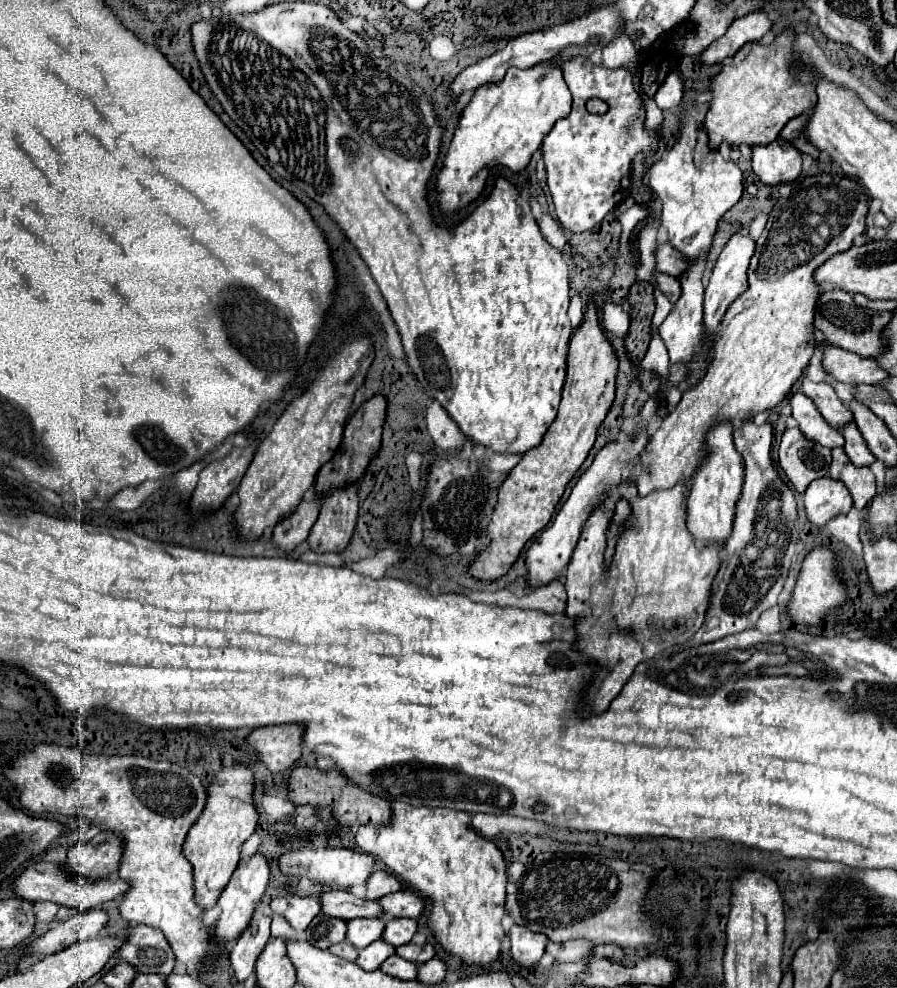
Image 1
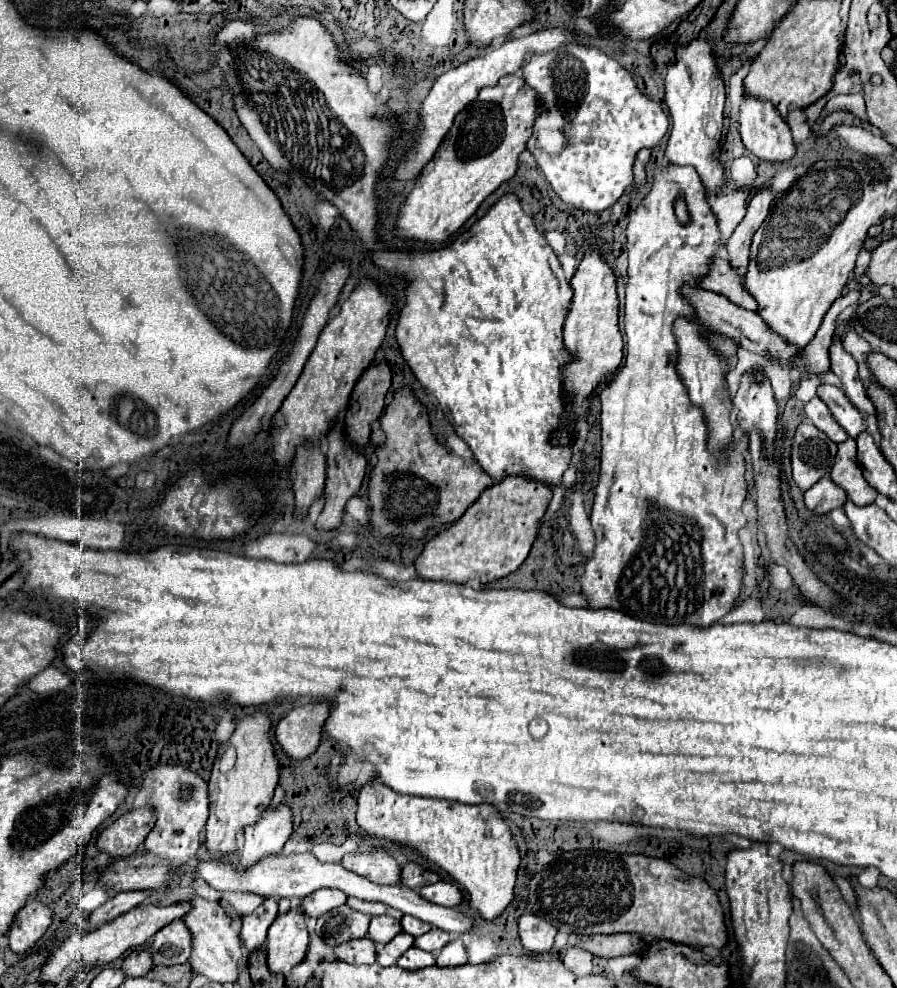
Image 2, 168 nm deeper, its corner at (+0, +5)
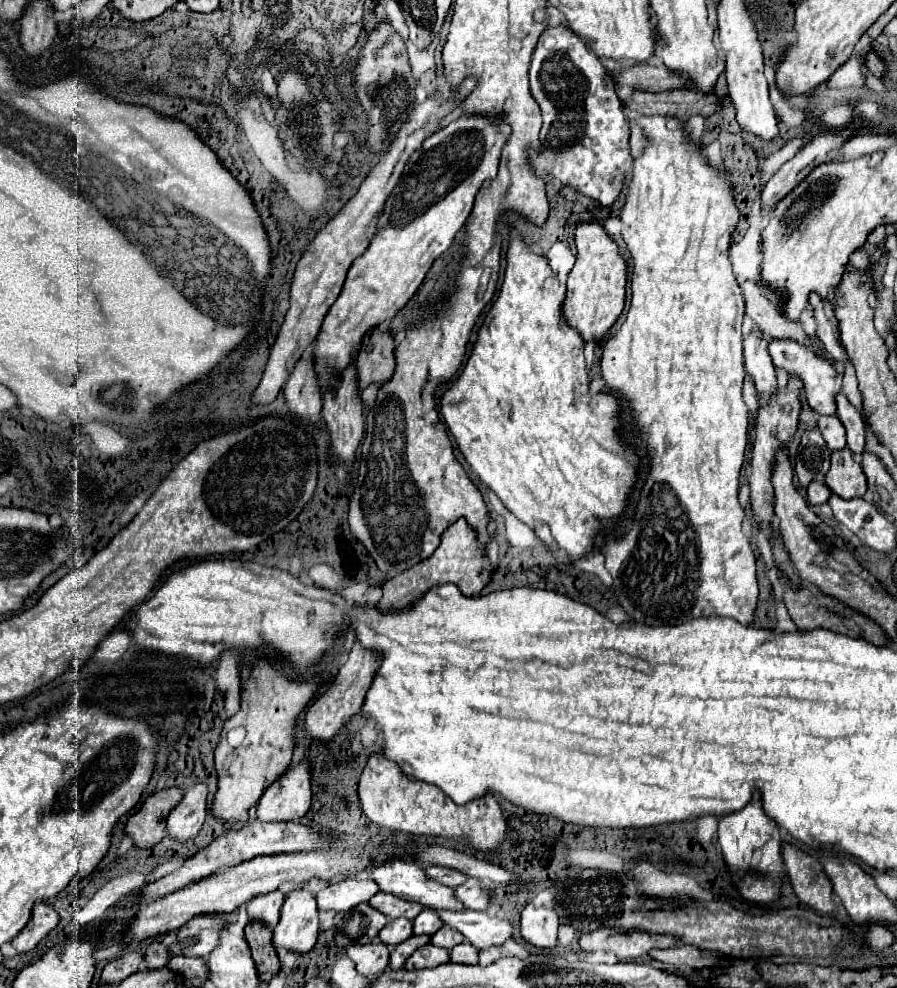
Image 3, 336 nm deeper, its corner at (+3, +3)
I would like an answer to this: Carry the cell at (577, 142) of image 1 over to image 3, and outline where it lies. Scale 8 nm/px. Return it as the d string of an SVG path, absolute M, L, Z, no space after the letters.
M559 24L553 28L547 28L533 52L531 70L531 94L537 100L543 116L543 128L541 128L541 152L531 152L531 166L547 170L555 180L559 180L563 186L571 186L577 192L599 200L601 206L611 206L613 200L619 196L623 188L623 176L611 178L615 170L619 170L625 160L631 158L629 152L629 128L627 120L623 116L623 104L615 94L615 86L607 82L607 72L601 64L601 60L585 46L585 42L567 26Z

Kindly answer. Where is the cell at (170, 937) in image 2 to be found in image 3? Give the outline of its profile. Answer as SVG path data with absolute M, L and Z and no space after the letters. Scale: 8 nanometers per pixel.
M195 916L183 928L177 930L177 938L171 942L171 956L183 954L183 956L209 956L217 946L219 946L219 932L227 926L229 922L219 918L219 916Z

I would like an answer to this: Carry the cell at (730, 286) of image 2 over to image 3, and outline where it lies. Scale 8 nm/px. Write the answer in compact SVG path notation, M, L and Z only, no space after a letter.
M745 282L743 292L745 292L745 302L747 302L747 316L753 322L757 322L757 326L761 328L763 334L767 334L769 338L795 340L797 344L811 346L815 350L815 354L819 354L819 358L827 358L819 338L815 338L813 334L807 334L799 322L789 320L783 314L783 310L779 306L775 306L763 294L763 290L759 286L755 286L753 282Z

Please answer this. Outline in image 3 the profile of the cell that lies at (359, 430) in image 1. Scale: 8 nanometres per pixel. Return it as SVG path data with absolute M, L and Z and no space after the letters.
M373 328L365 334L357 360L357 376L361 388L367 388L371 382L385 382L395 370L395 342L393 334L381 328Z

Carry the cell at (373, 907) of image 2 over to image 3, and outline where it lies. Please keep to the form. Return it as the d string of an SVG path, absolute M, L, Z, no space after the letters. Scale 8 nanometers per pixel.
M387 892L375 894L375 898L371 898L369 902L377 910L383 910L383 914L389 914L389 918L401 918L401 916L403 918L415 918L423 910L423 906L409 902L409 900L403 900L399 896L387 894Z

